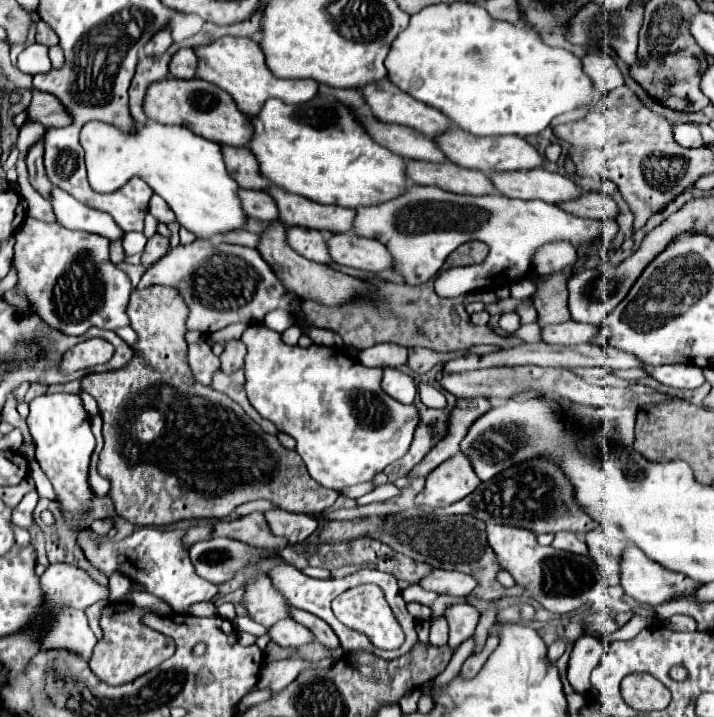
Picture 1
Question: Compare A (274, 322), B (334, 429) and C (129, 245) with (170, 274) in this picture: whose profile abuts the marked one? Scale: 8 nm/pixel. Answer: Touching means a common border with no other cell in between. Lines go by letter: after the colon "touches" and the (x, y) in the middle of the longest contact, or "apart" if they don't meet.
A: touches (276, 309)
B: touches (255, 324)
C: apart

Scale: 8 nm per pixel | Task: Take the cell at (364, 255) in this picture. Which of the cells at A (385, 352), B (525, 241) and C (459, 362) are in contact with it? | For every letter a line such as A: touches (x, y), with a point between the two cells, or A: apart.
A: apart
B: touches (376, 240)
C: apart

